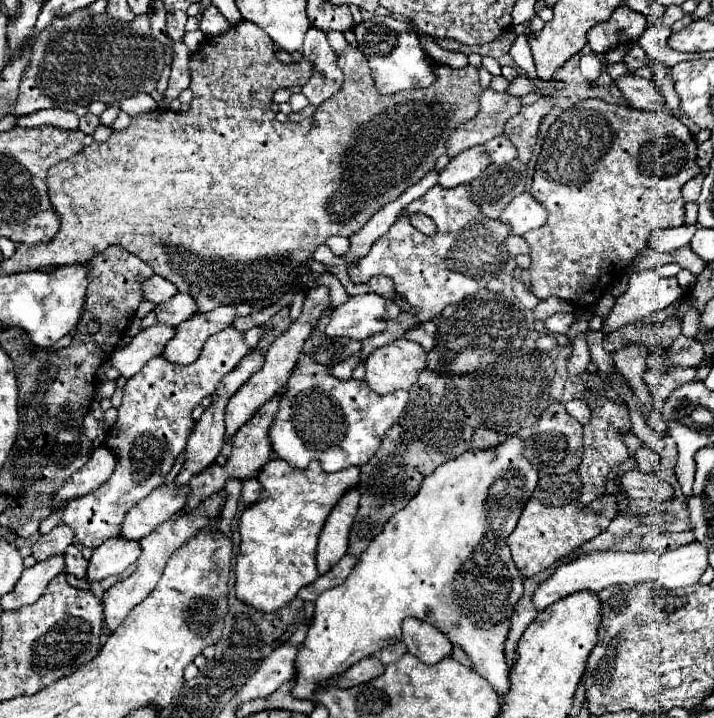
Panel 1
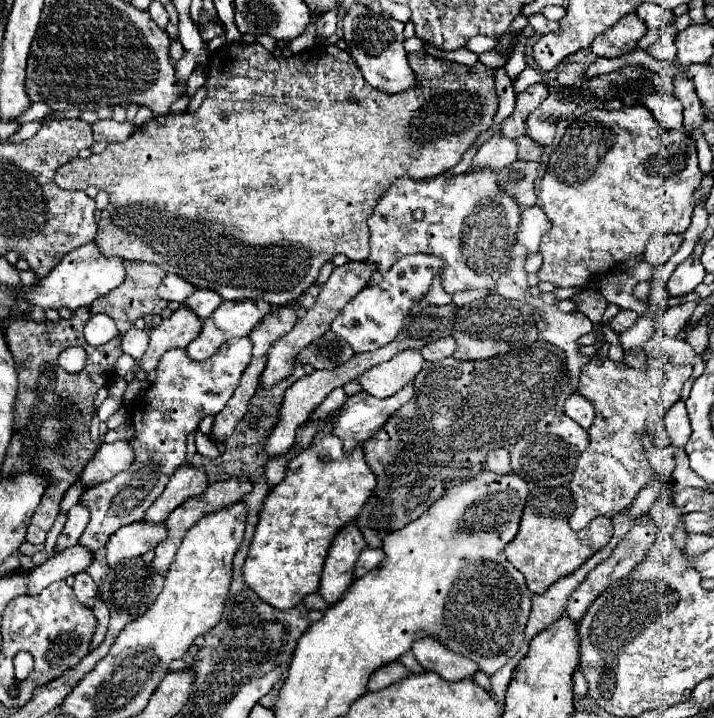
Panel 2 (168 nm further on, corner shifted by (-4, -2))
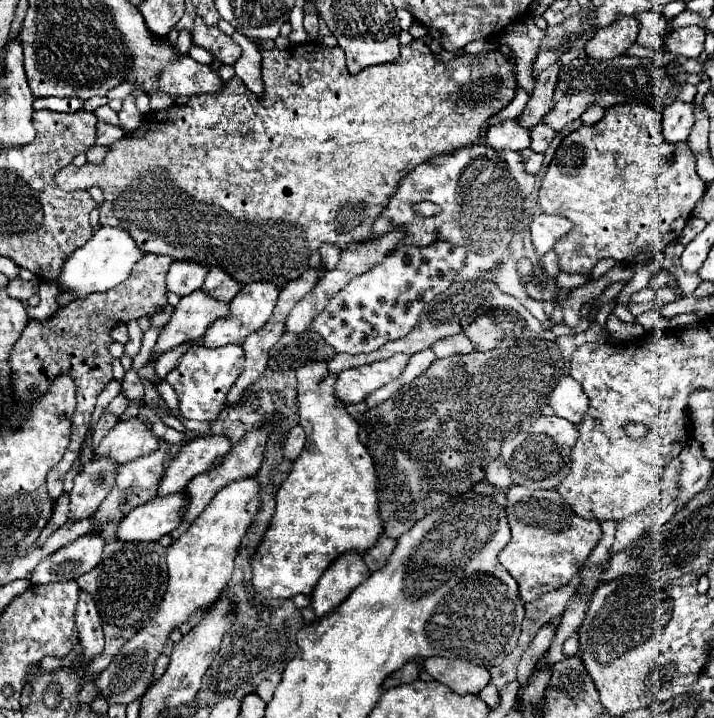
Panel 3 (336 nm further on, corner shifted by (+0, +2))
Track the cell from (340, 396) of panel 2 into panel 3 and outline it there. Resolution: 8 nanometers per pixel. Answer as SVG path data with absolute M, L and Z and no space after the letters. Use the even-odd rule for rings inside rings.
M295 425L295 427L289 431L287 439L285 439L285 445L283 445L283 459L295 461L295 459L299 457L299 453L301 453L303 445L305 445L305 431L303 431L301 425Z

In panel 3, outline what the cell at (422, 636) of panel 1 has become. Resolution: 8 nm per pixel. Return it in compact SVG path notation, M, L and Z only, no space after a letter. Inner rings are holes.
M447 657L425 659L425 669L435 681L447 685L451 691L459 695L479 693L491 679L485 665L473 665L467 661L455 661Z

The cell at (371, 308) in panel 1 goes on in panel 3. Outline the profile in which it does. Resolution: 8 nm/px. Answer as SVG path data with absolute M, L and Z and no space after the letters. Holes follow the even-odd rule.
M447 241L431 243L427 247L405 245L387 255L377 267L347 283L347 287L343 287L317 315L311 329L339 353L371 353L387 341L407 335L425 305L453 285L463 261L465 249Z

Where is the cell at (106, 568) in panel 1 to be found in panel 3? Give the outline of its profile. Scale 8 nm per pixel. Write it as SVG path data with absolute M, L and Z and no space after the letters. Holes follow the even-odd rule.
M175 493L169 497L155 497L145 507L131 511L117 527L117 541L137 543L137 541L157 541L169 535L181 521L185 513L185 495Z

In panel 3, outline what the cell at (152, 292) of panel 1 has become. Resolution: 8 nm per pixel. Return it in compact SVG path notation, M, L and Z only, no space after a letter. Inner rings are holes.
M173 261L165 283L169 291L183 297L201 289L205 275L207 275L207 269L203 265L187 263L187 261Z

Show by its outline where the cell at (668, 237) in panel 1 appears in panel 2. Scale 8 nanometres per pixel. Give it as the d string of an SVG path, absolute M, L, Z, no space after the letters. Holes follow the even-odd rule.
M663 235L663 237L653 237L647 243L647 249L643 253L643 259L649 261L651 265L659 267L665 261L673 257L673 253L681 247L681 237L679 235Z

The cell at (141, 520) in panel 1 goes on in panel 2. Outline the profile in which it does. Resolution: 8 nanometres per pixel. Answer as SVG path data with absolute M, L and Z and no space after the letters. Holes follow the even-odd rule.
M183 465L179 467L173 477L169 479L161 497L153 503L153 507L145 513L145 521L149 523L163 523L173 509L177 509L185 499L199 495L207 489L209 477L201 467Z

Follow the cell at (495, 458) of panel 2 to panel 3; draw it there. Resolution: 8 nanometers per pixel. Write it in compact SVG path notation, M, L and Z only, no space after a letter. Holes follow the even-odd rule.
M497 459L497 461L489 463L485 479L487 479L491 485L495 485L495 487L499 487L499 489L503 489L503 491L511 485L511 479L509 479L509 469L505 467L505 463L503 463L501 459Z

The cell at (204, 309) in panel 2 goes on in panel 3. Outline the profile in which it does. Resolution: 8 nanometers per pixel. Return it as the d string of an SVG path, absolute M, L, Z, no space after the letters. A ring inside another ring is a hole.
M219 267L211 269L205 277L205 283L201 287L201 291L205 291L207 295L213 295L213 299L221 299L221 301L231 301L233 295L237 295L241 291L241 283L237 283L235 279L231 279L231 275L227 275L225 271L221 271Z

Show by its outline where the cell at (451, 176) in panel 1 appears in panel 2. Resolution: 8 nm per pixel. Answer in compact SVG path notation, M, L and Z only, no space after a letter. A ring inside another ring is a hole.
M497 133L481 145L469 171L477 169L477 167L493 167L499 171L499 169L511 165L513 161L517 161L517 143L513 139L507 139L501 133Z

